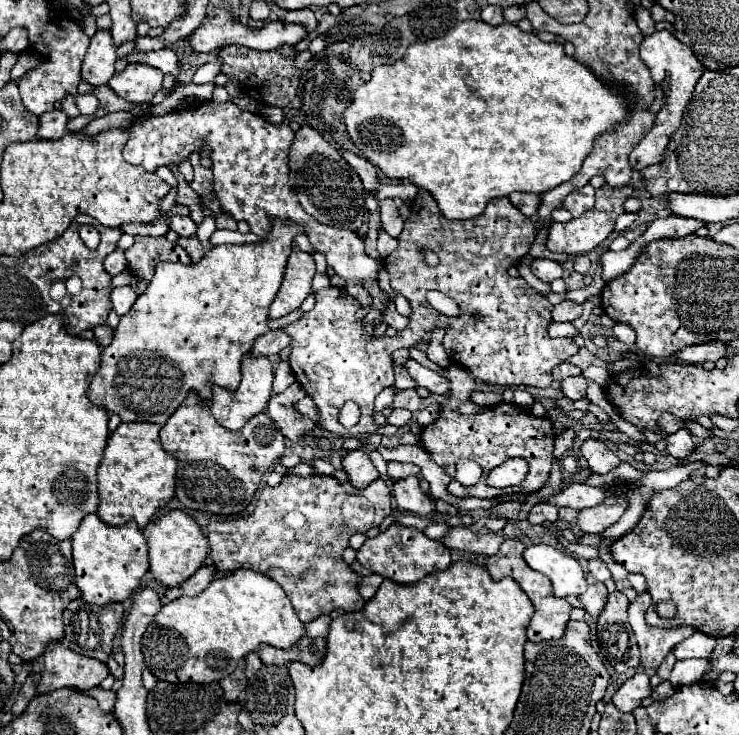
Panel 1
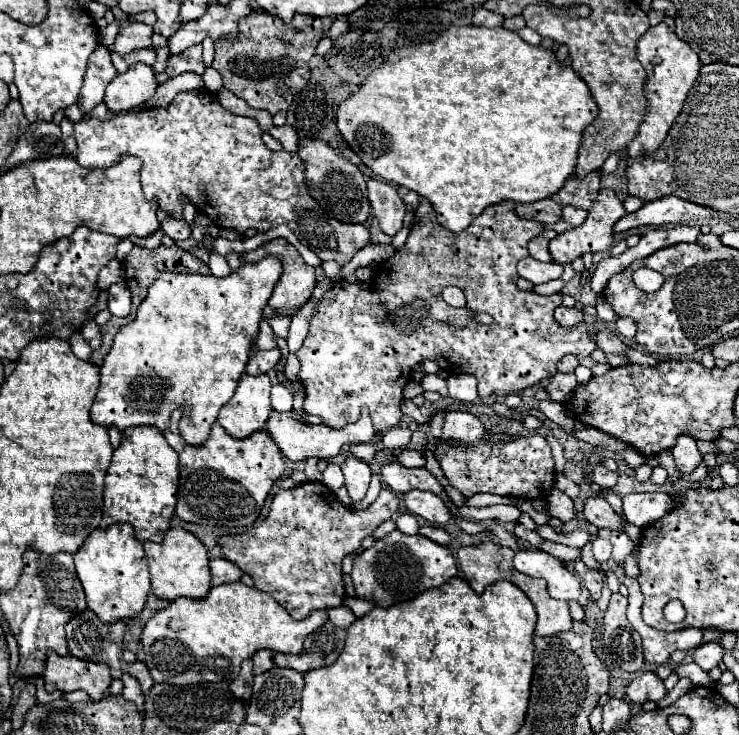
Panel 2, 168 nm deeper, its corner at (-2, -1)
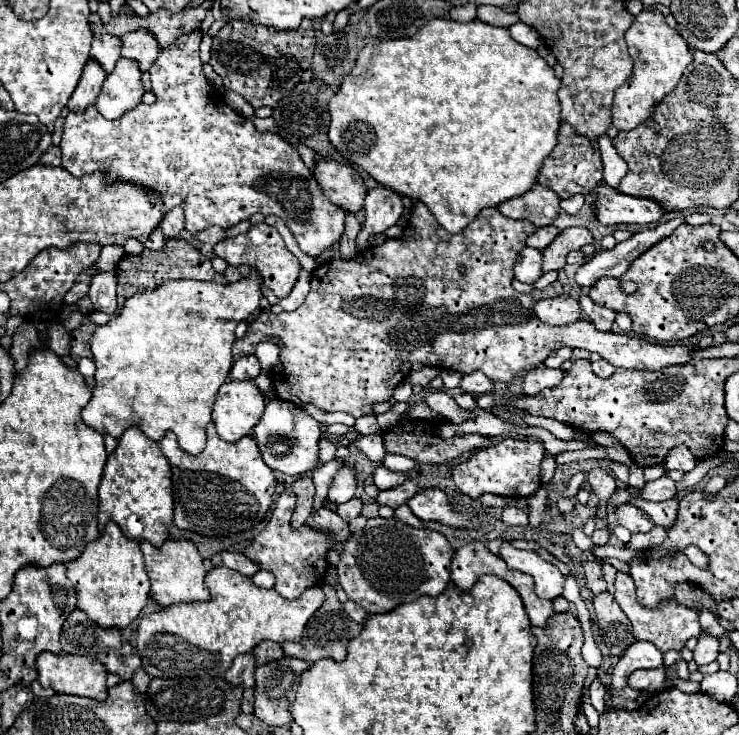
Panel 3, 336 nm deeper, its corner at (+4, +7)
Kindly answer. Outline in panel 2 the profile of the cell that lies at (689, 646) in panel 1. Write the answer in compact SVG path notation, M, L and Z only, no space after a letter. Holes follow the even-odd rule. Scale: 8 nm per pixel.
M703 642L701 646L697 646L693 650L693 660L703 668L703 670L711 670L721 662L723 656L723 648L719 642Z

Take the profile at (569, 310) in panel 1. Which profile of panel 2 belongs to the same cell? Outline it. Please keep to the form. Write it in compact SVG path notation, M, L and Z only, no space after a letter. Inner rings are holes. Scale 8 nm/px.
M557 306L555 308L555 320L561 324L561 326L575 326L583 320L583 312L577 310L577 308L567 308L567 306Z

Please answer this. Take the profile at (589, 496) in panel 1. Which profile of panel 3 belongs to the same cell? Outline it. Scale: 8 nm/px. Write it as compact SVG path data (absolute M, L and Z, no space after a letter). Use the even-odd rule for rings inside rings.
M623 504L623 506L619 506L617 510L615 510L615 516L617 516L617 520L619 520L619 524L621 526L625 526L629 532L633 532L633 534L637 534L637 532L649 532L655 524L653 524L653 520L645 514L645 512L641 512L639 508L635 508L633 504Z

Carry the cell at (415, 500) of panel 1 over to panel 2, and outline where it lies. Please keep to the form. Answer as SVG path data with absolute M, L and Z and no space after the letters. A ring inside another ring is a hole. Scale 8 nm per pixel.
M409 490L407 494L403 494L403 502L411 514L421 516L431 524L445 524L451 518L449 508L433 492Z

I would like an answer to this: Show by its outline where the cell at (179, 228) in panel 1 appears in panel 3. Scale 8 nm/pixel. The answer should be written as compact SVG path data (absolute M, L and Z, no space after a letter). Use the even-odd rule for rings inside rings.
M173 208L165 214L161 226L159 226L165 234L165 238L177 238L177 234L185 228L185 216L181 208Z

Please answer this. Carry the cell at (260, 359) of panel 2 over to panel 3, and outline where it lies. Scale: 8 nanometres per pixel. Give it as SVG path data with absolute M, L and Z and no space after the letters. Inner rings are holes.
M243 356L237 362L233 362L231 380L251 380L259 376L259 372L261 372L261 366L257 356Z

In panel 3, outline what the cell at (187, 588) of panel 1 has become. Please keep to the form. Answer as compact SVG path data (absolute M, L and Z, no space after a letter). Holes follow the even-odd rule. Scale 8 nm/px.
M219 552L211 558L211 564L213 566L227 566L227 568L233 568L245 576L253 576L255 572L259 572L259 568L255 566L253 560L249 560L245 554L239 554L239 552Z

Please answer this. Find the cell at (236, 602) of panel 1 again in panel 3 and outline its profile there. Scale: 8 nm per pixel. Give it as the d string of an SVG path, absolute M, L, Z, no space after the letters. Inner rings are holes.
M225 566L211 568L205 576L205 584L211 590L209 602L175 604L141 618L137 652L151 678L187 678L197 674L223 676L237 654L251 652L263 640L273 640L277 644L287 640L299 642L307 620L325 600L319 586L311 586L301 598L287 600L277 594L277 590L259 588L251 578Z

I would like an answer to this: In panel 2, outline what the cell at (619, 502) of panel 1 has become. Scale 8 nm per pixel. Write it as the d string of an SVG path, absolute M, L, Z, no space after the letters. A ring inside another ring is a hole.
M653 492L653 494L627 494L623 496L623 516L643 528L663 514L667 514L673 506L673 500L669 494Z

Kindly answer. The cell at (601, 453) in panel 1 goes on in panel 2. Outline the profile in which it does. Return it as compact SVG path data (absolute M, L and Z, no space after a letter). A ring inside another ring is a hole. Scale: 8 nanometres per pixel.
M597 462L593 466L593 482L599 486L599 488L613 488L617 484L617 474L607 470L601 462Z

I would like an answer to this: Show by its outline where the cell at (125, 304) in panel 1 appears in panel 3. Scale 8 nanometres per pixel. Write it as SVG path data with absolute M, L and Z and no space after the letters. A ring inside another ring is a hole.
M99 272L91 280L87 296L89 296L89 300L91 300L95 310L113 314L117 310L115 290L117 290L117 276L115 276L115 272Z

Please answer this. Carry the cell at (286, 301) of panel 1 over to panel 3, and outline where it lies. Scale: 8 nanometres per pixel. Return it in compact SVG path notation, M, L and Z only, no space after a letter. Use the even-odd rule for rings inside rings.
M265 222L251 226L245 234L239 234L237 238L221 240L219 244L213 246L213 254L219 256L221 260L225 260L229 266L245 264L245 266L251 266L253 270L257 270L261 274L263 282L275 292L277 298L289 296L293 284L297 282L299 270L301 270L299 260L287 250L281 234L273 226L267 226Z

